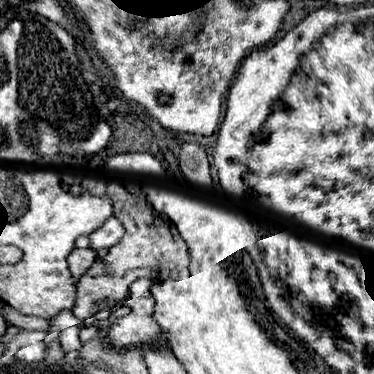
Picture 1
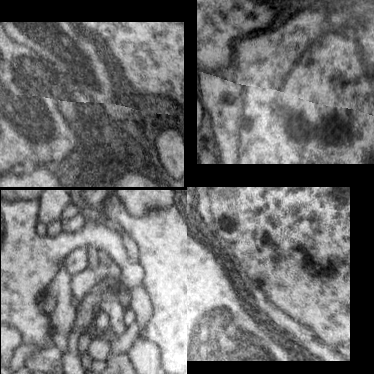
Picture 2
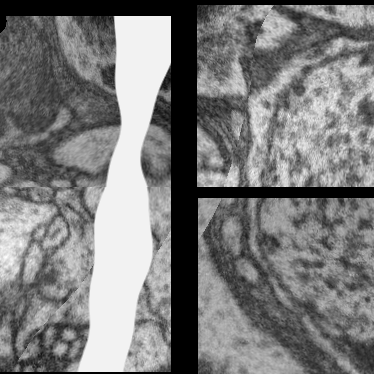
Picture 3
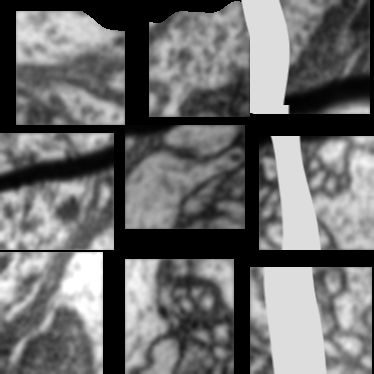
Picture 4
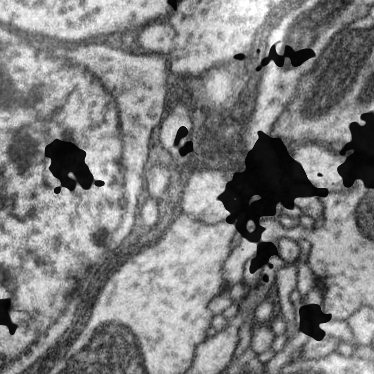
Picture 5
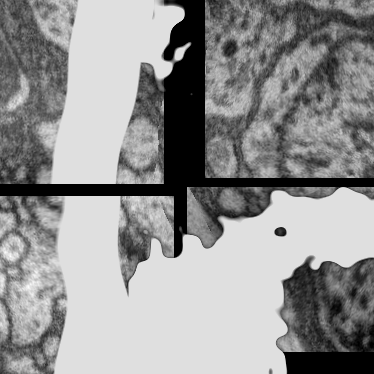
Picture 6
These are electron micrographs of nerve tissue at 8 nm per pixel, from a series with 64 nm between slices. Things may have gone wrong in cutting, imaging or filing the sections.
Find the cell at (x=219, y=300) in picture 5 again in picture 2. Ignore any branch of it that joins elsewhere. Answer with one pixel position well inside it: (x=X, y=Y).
(x=142, y=309)

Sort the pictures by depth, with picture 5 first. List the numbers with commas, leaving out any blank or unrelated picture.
5, 2, 4, 6, 1, 3

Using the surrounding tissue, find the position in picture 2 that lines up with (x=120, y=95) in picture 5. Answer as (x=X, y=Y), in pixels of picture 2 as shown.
(x=282, y=77)

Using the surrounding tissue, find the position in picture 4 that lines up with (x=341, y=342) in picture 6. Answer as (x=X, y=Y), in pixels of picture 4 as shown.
(x=12, y=311)

